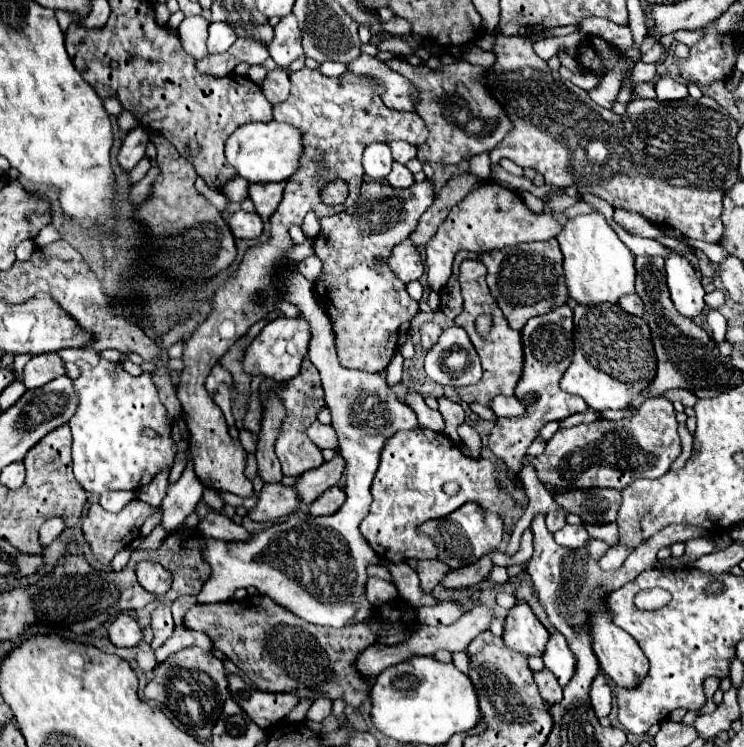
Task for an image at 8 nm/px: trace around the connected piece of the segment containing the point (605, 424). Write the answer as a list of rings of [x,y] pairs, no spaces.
[[[647,398],[639,408],[635,408],[633,416],[623,420],[595,420],[591,424],[579,424],[573,428],[559,428],[553,438],[547,442],[543,454],[525,456],[523,464],[535,468],[537,478],[545,484],[549,492],[555,490],[577,490],[577,488],[615,488],[623,490],[637,478],[659,478],[663,476],[675,458],[681,454],[681,438],[679,438],[679,422],[675,418],[675,408],[667,398]]]

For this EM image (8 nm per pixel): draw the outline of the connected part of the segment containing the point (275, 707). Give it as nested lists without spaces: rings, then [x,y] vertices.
[[[229,676],[227,680],[233,700],[241,704],[241,708],[261,728],[269,728],[283,720],[299,702],[299,696],[295,694],[267,694],[261,690],[249,692],[249,686],[239,676]]]

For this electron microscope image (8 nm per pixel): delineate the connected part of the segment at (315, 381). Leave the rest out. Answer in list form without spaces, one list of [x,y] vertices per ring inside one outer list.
[[[303,360],[301,364],[301,372],[285,382],[283,386],[275,386],[273,388],[275,394],[283,400],[283,406],[287,410],[287,416],[279,428],[279,436],[275,442],[275,454],[283,466],[283,474],[285,476],[301,476],[307,470],[319,468],[323,464],[323,456],[321,450],[309,440],[307,436],[307,428],[311,422],[317,420],[317,414],[325,408],[325,400],[323,400],[323,388],[321,388],[321,380],[319,380],[319,372],[317,368],[311,364],[311,360]]]

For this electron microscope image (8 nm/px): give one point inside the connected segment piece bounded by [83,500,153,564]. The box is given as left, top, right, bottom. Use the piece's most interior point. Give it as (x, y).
(106, 533)

